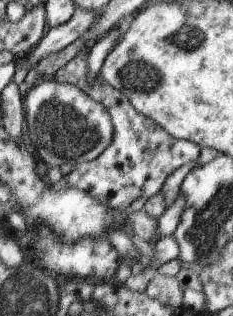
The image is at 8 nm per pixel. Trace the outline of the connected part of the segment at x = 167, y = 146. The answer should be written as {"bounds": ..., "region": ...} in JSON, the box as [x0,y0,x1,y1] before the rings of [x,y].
{"bounds":[53,51,200,212],"region":[[[78,51],[73,59],[70,59],[64,67],[57,69],[53,80],[60,83],[75,84],[90,99],[103,105],[110,116],[112,124],[112,137],[108,147],[102,153],[86,163],[74,164],[71,171],[66,174],[68,187],[74,187],[90,193],[96,201],[106,205],[108,209],[124,212],[129,209],[130,203],[138,197],[150,197],[160,192],[164,180],[175,169],[197,163],[200,155],[200,147],[188,140],[176,139],[169,136],[155,121],[138,113],[126,97],[110,87],[102,77],[88,79],[84,76],[84,64],[87,54]]]}

